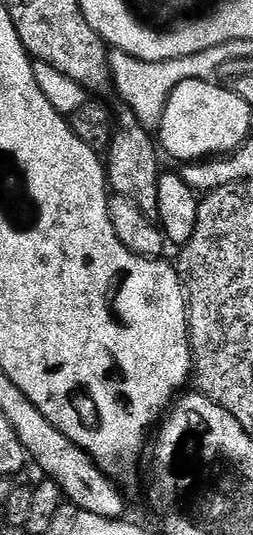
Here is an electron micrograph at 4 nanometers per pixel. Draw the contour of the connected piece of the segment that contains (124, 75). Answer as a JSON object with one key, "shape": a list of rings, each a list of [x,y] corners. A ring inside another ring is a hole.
{"shape":[[[212,45],[206,51],[198,51],[194,55],[186,55],[182,59],[166,59],[165,61],[143,61],[128,53],[113,52],[110,57],[110,81],[120,92],[130,112],[137,117],[150,131],[159,130],[162,115],[166,111],[166,103],[170,103],[170,95],[174,95],[177,87],[187,81],[206,81],[215,78],[220,72],[222,63],[237,60],[232,45]]]}

